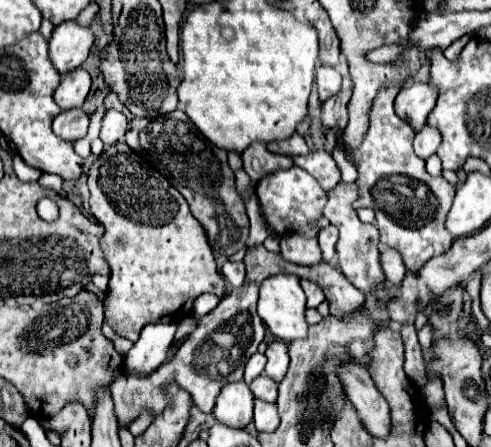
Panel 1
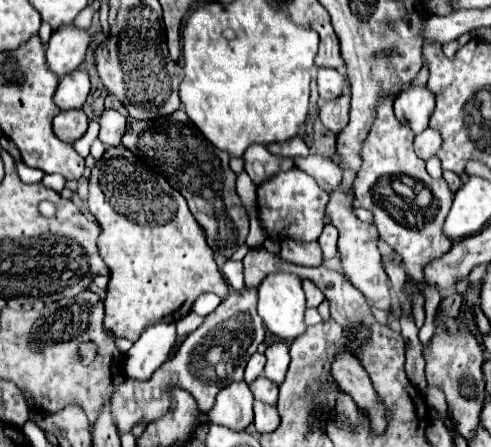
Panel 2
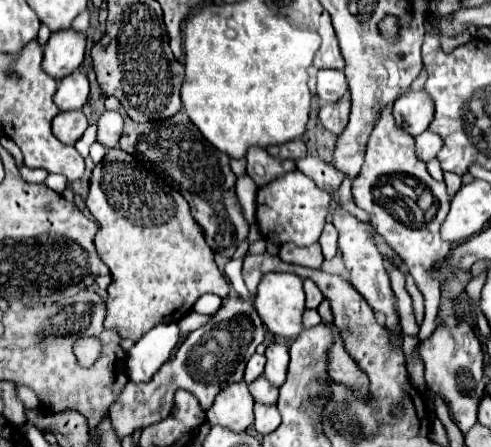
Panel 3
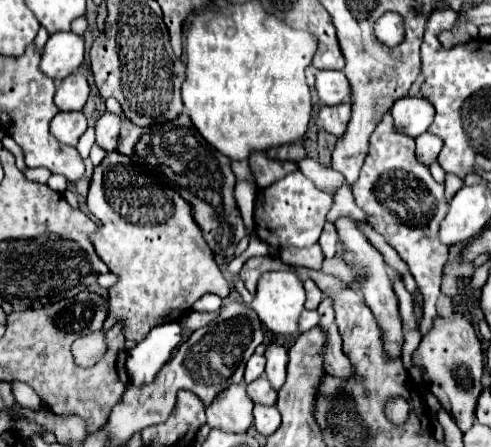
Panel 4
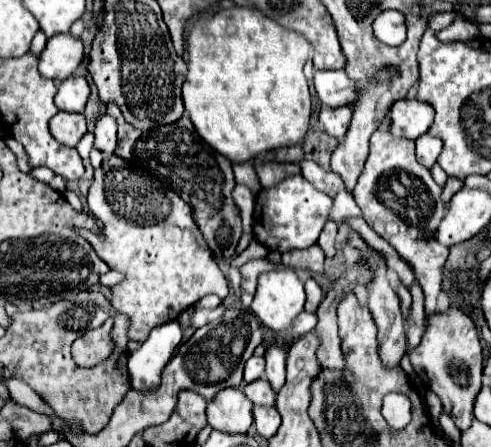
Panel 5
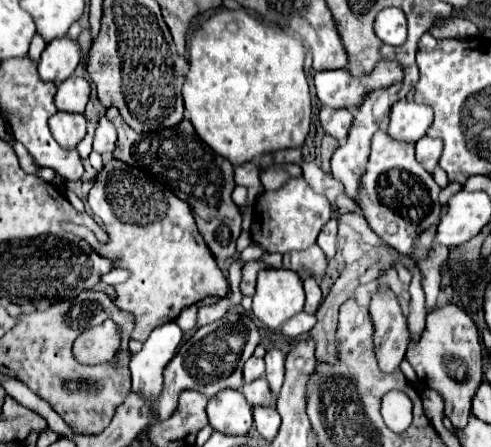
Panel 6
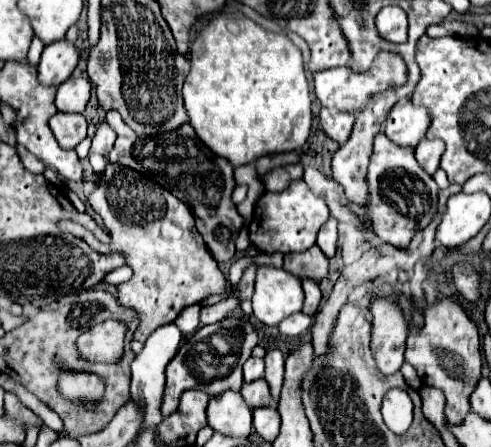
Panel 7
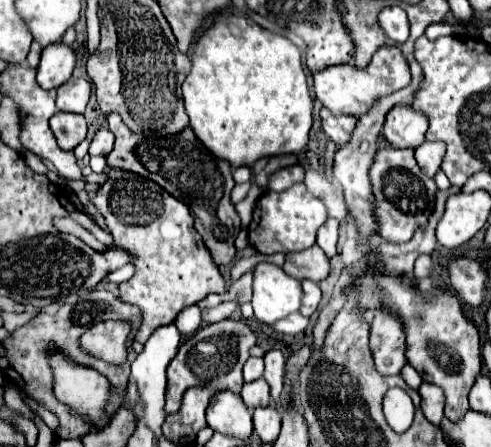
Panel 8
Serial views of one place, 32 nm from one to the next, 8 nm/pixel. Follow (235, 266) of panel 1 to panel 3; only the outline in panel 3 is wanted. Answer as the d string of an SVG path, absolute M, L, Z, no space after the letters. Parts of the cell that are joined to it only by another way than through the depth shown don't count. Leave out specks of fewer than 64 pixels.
M244 258L230 259L224 267L224 273L228 276L232 288L242 296L242 298L250 298L250 293L248 289L246 289L247 287L242 276L243 260Z

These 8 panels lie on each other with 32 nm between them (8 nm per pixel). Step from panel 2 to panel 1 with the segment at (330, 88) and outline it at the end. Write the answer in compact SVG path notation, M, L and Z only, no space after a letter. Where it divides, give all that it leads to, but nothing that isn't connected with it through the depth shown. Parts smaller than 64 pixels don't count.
M318 64L316 66L316 84L318 84L318 96L324 102L326 98L334 96L340 90L342 76L332 66Z

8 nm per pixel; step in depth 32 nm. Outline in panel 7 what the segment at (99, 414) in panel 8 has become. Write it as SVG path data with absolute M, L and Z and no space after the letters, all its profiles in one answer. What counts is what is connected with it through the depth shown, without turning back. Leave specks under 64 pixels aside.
M62 372L60 374L60 386L64 396L68 398L88 398L98 400L105 390L104 381L94 374L74 374L74 372Z

